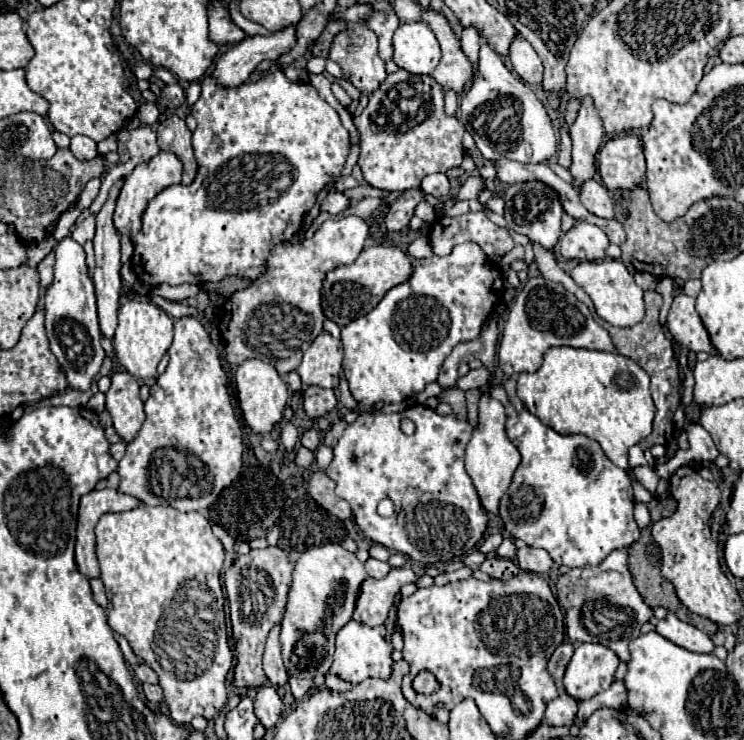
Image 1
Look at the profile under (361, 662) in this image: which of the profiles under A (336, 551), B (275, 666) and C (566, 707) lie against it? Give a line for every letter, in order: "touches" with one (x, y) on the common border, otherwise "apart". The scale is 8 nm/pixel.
A: touches (335, 643)
B: apart
C: apart

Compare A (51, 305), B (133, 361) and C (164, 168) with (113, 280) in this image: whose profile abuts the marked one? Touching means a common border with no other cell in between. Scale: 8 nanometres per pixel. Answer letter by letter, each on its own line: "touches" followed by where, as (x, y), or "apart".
A: touches (96, 305)
B: touches (117, 320)
C: touches (114, 208)

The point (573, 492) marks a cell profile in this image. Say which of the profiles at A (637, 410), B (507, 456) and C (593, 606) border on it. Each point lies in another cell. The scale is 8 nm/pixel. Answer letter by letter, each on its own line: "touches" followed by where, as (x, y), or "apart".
A: touches (592, 440)
B: touches (518, 452)
C: touches (602, 559)

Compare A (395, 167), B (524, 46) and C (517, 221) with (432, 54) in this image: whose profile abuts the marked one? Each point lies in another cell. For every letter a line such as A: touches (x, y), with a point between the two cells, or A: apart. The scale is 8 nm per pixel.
A: touches (413, 72)
B: apart
C: apart

